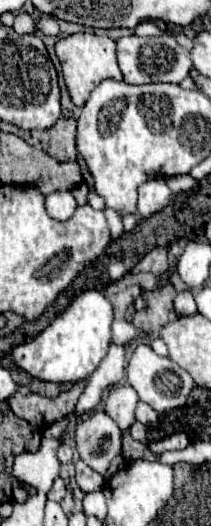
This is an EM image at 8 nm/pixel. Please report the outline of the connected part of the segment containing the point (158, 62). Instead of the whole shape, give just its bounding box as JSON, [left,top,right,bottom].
[117,34,193,84]

